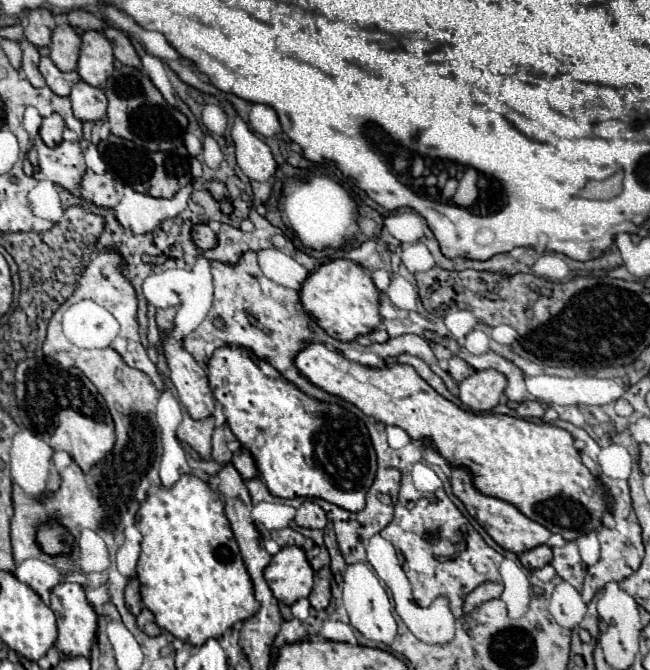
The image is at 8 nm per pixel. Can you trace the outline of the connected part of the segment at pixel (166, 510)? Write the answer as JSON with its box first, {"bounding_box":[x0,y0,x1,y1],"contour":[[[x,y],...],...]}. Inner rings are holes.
{"bounding_box":[136,474,258,646],"contour":[[[184,474],[172,488],[160,486],[154,490],[140,506],[136,526],[142,532],[142,552],[138,558],[140,594],[160,628],[192,646],[202,646],[208,638],[220,638],[236,622],[244,622],[258,612],[252,580],[224,514],[224,500],[204,480]]]}

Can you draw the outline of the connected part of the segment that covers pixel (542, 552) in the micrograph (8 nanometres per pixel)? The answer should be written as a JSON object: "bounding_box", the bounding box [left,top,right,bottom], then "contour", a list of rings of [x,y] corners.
{"bounding_box":[518,544,552,570],"contour":[[[542,544],[542,546],[536,546],[532,550],[522,552],[518,558],[520,558],[524,568],[534,570],[534,568],[540,568],[540,566],[544,566],[544,564],[548,564],[552,560],[552,550],[546,544]]]}

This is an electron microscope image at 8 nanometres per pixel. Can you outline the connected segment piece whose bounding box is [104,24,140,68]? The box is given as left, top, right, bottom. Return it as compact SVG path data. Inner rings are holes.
M104 26L104 34L108 36L108 40L112 42L114 46L114 56L122 62L122 64L128 64L128 66L134 66L134 68L140 68L140 58L130 42L130 38L118 30L118 28L112 28L112 26Z

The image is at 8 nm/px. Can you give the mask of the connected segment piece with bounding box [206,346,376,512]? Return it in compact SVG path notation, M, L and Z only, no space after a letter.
M216 348L208 360L206 372L214 398L224 410L226 424L242 446L252 452L260 478L266 482L270 494L278 498L324 498L350 512L360 512L360 508L364 508L364 496L376 476L376 452L372 448L368 428L358 416L340 404L320 402L304 394L274 366L258 358L248 348Z

